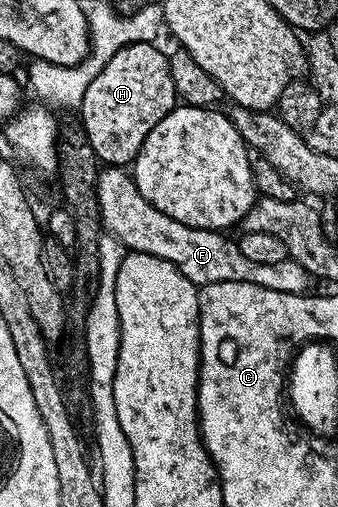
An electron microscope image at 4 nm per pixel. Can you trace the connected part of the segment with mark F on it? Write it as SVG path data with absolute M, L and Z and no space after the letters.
M105 166L96 181L96 198L100 203L100 222L103 230L112 235L121 247L129 252L141 251L170 261L197 289L222 281L238 281L250 285L262 285L262 289L274 289L278 293L305 294L309 290L310 276L298 261L287 259L274 265L261 265L249 261L242 254L235 238L210 229L198 229L166 217L162 209L154 209L138 189L135 178L125 168Z

